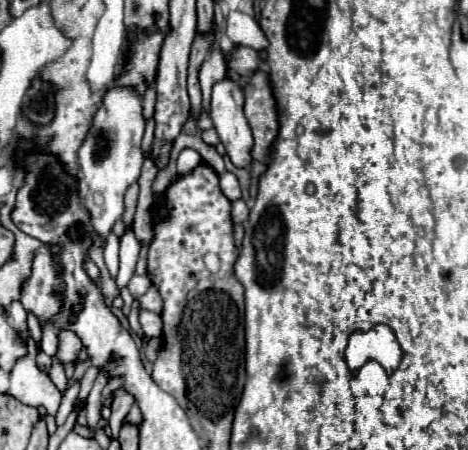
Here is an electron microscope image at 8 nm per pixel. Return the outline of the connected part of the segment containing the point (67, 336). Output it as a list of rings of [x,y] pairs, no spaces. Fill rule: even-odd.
[[[61,329],[61,331],[57,333],[57,337],[59,337],[59,349],[57,349],[57,353],[55,353],[57,361],[59,361],[63,367],[65,367],[67,363],[77,363],[77,361],[79,361],[79,353],[81,353],[81,349],[83,349],[83,343],[81,343],[81,339],[77,337],[77,333],[71,331],[71,329]]]

